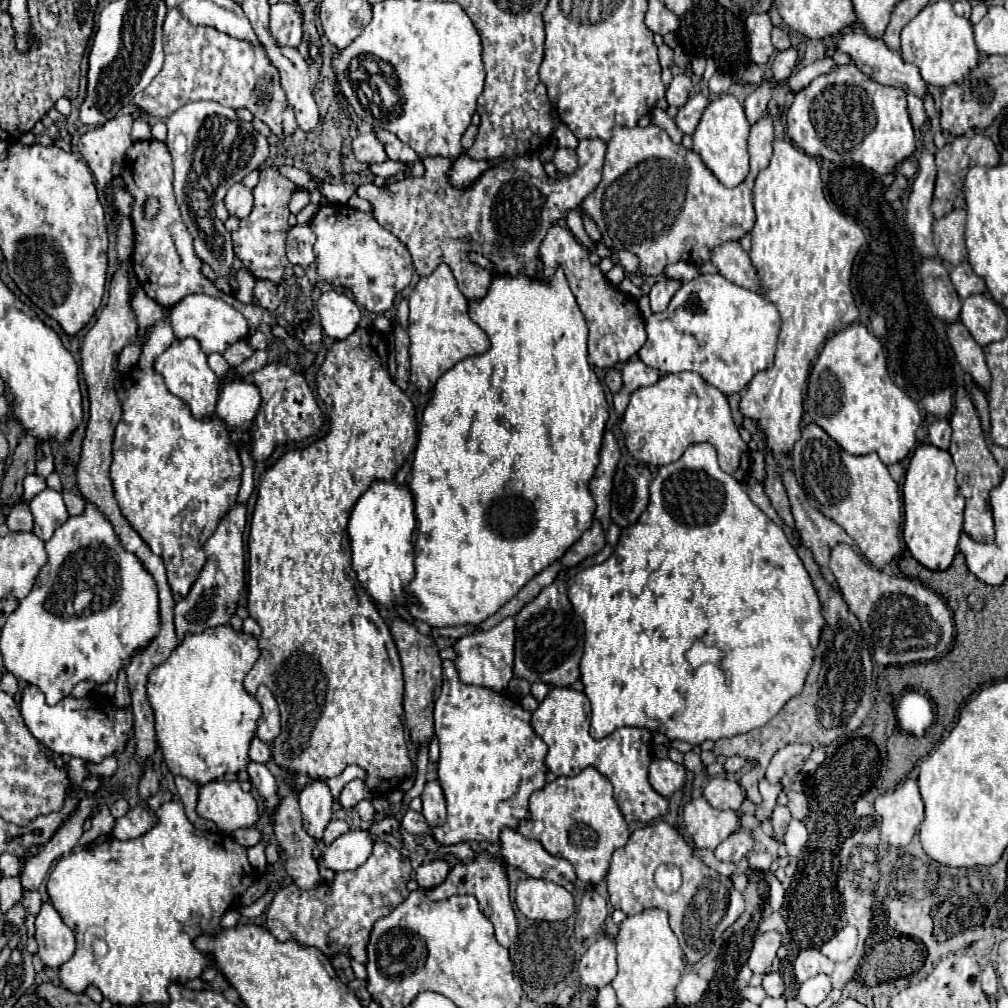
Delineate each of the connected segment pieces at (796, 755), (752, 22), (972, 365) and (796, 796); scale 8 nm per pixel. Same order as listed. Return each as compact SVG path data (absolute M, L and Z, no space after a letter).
M789 744L785 748L781 748L769 762L767 770L765 770L765 778L771 784L781 784L781 778L785 776L785 772L797 764L801 764L809 754L811 754L811 746L809 744Z
M767 12L763 14L749 14L747 20L747 32L749 32L749 52L753 62L757 64L765 64L771 54L775 52L773 44L771 44L771 16Z
M961 322L947 326L947 336L949 336L949 344L951 344L961 368L965 372L969 372L973 376L973 380L977 382L977 386L987 394L989 386L991 386L991 372L987 368L983 348L973 340L969 330L965 330L965 326Z
M787 792L787 808L791 810L793 818L799 818L799 820L805 820L807 814L809 814L809 808L807 808L807 796L805 792Z

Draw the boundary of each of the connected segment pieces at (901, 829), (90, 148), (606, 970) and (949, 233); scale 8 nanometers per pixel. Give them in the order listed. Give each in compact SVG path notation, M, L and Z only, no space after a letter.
M907 778L895 790L875 800L881 816L881 840L889 846L907 846L923 822L923 800L917 782Z
M119 116L103 126L97 126L89 132L85 132L79 138L79 152L87 160L95 180L97 190L103 196L105 186L113 178L111 168L115 162L123 162L125 152L131 148L131 124L133 116Z
M601 936L595 940L579 962L579 978L589 988L603 988L611 984L617 974L615 938Z
M953 210L933 222L933 240L939 256L957 266L967 258L965 248L965 210Z

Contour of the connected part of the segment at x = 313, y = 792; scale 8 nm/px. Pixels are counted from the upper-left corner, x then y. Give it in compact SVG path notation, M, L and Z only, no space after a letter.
M323 778L311 780L299 796L301 812L303 812L303 828L315 836L321 838L325 826L331 820L331 806L333 796L329 792L329 786L323 782Z

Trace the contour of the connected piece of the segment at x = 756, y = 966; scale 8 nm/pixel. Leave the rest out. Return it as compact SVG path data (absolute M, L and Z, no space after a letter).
M765 932L757 934L753 938L753 948L747 960L747 966L753 974L765 974L767 968L773 964L777 956L777 948L781 946L781 934L779 932Z

